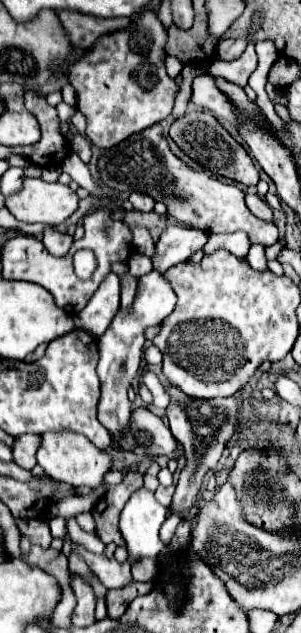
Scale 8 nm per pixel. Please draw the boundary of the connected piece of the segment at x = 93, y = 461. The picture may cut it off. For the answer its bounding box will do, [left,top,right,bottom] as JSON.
[37,433,113,487]

